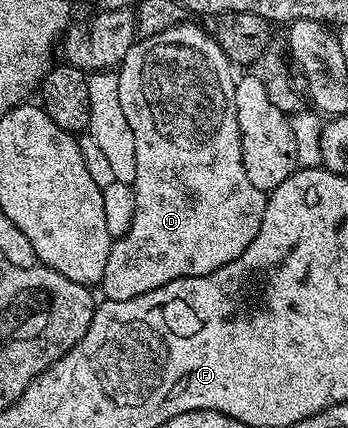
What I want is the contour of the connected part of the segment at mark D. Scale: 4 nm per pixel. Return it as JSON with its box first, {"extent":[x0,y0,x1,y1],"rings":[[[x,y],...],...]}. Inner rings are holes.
{"extent":[98,22,267,300],"rings":[[[185,22],[183,24],[176,24],[170,30],[162,30],[162,34],[154,34],[153,36],[145,36],[137,39],[133,43],[132,48],[126,54],[126,58],[122,61],[116,72],[118,78],[118,99],[122,102],[122,110],[126,113],[126,122],[130,122],[130,130],[134,130],[134,158],[136,159],[136,177],[131,184],[135,194],[134,218],[133,224],[126,231],[122,237],[113,239],[112,249],[110,250],[110,258],[106,258],[106,274],[100,280],[98,288],[99,291],[104,291],[102,294],[104,300],[125,300],[126,298],[138,298],[138,294],[146,294],[150,290],[158,290],[158,286],[166,286],[166,282],[174,282],[178,278],[186,278],[187,276],[201,276],[202,274],[210,274],[214,270],[218,270],[218,266],[226,266],[226,262],[234,262],[234,258],[238,258],[242,254],[242,250],[246,250],[246,246],[250,246],[250,242],[254,242],[254,238],[258,234],[258,230],[262,226],[262,214],[266,214],[267,195],[258,190],[258,186],[254,186],[254,182],[250,182],[250,178],[246,178],[246,166],[242,162],[242,138],[238,130],[238,114],[234,106],[234,90],[236,89],[236,81],[238,79],[237,73],[232,73],[234,66],[226,58],[224,51],[218,46],[215,35],[203,32],[196,24]]]}

